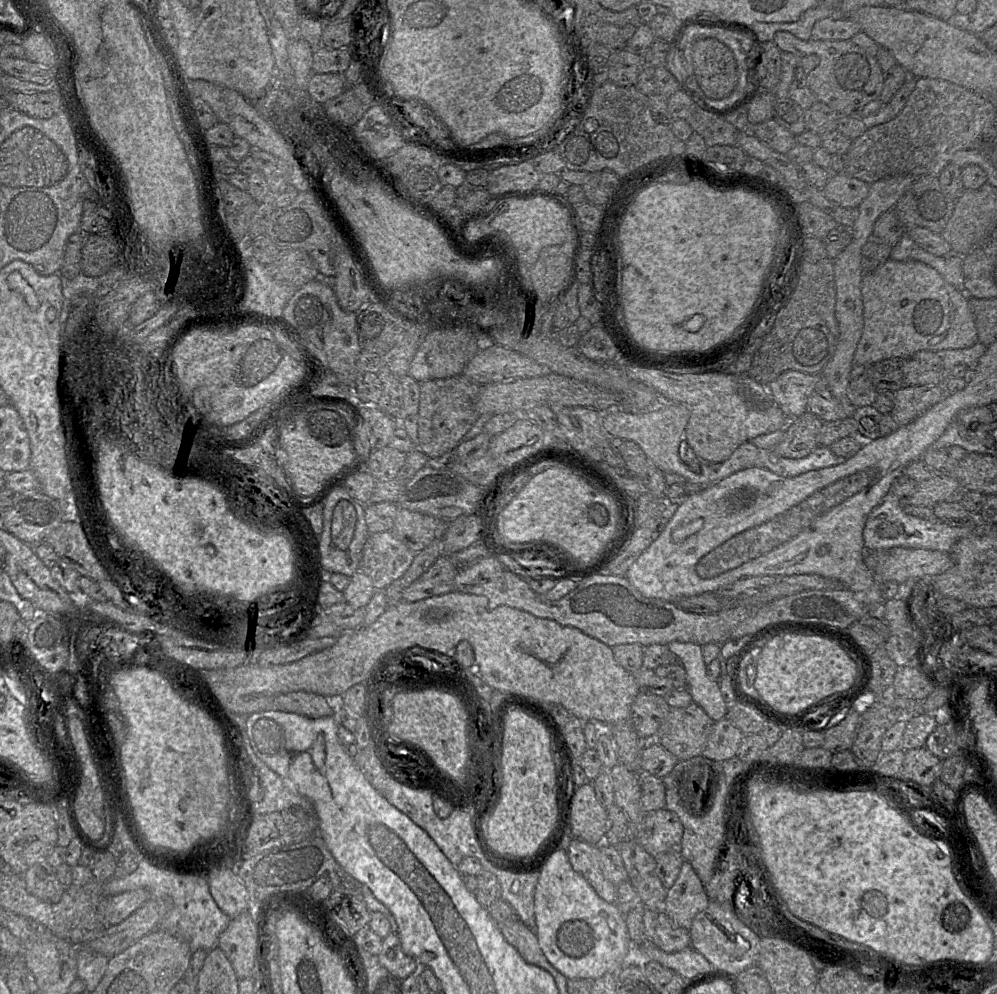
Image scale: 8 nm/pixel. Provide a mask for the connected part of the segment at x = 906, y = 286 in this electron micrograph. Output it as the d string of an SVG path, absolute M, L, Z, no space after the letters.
M892 259L886 260L882 265L870 273L865 273L861 282L861 296L863 302L863 331L860 340L857 344L853 365L873 365L874 363L882 360L894 359L904 360L916 352L926 351L939 351L945 349L962 349L968 348L978 342L977 329L974 321L973 313L970 309L969 297L964 292L951 284L946 282L944 278L931 266L920 261L895 261Z

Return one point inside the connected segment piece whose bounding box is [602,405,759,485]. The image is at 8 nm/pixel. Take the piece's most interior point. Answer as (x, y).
(660, 434)

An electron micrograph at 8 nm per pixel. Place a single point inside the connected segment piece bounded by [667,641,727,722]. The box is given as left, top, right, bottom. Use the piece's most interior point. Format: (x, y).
(705, 692)

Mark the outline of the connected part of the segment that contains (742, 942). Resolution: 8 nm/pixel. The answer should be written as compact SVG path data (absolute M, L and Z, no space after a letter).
M709 901L708 906L695 916L689 931L690 947L701 953L713 967L739 974L757 962L758 931L746 921L735 906L722 906L716 901Z

